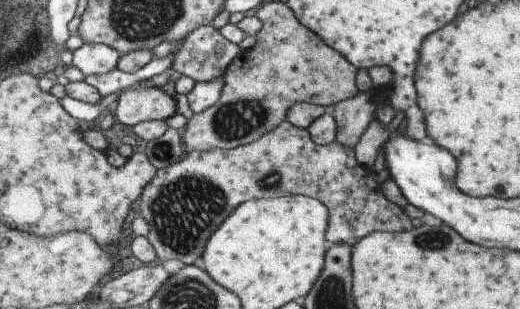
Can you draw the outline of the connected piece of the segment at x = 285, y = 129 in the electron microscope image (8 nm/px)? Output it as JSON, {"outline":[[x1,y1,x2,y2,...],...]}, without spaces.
{"outline":[[285,120,253,142,232,149,185,152,177,162,156,171,143,186,133,214,143,217,148,224,146,237,159,260,173,259,191,265,203,253,209,235,237,204,251,198,274,199,285,195,305,195,326,206,328,219,324,237,331,245,347,243,352,247,360,238,375,231,394,233,411,228,410,218,401,207,385,199,369,168,355,161,352,148,335,142,316,145,308,137,307,129,297,128]]}

